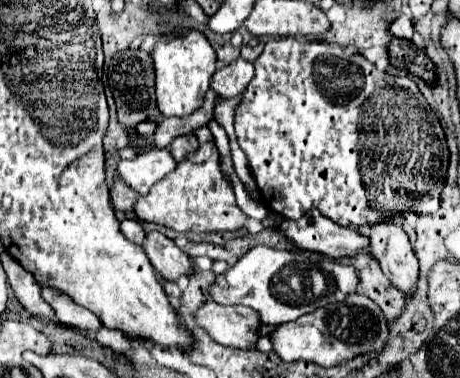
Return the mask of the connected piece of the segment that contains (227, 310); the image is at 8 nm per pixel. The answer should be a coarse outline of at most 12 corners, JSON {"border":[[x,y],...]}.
{"border":[[207,301],[195,321],[221,345],[255,349],[261,319],[249,307]]}

